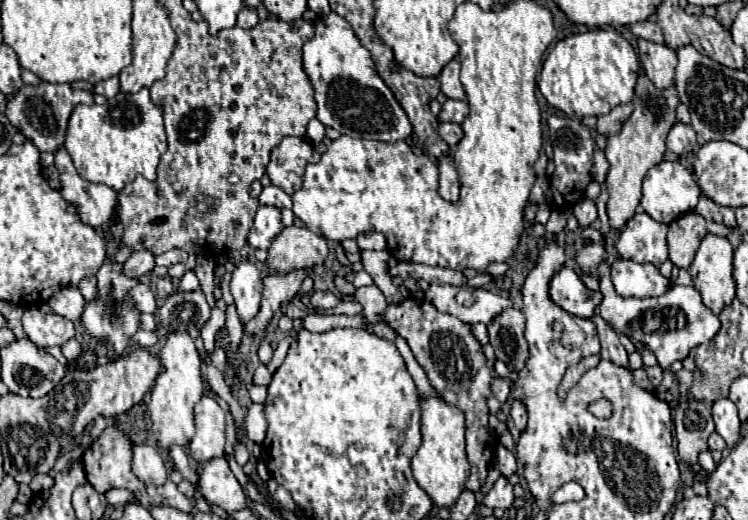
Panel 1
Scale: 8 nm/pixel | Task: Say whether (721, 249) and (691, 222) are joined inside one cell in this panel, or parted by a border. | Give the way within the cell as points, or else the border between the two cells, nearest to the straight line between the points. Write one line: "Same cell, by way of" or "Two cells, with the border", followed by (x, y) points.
Two cells, with the border (688, 269), (693, 263), (695, 254), (701, 245), (701, 240), (704, 240), (705, 236), (716, 234), (727, 237)

